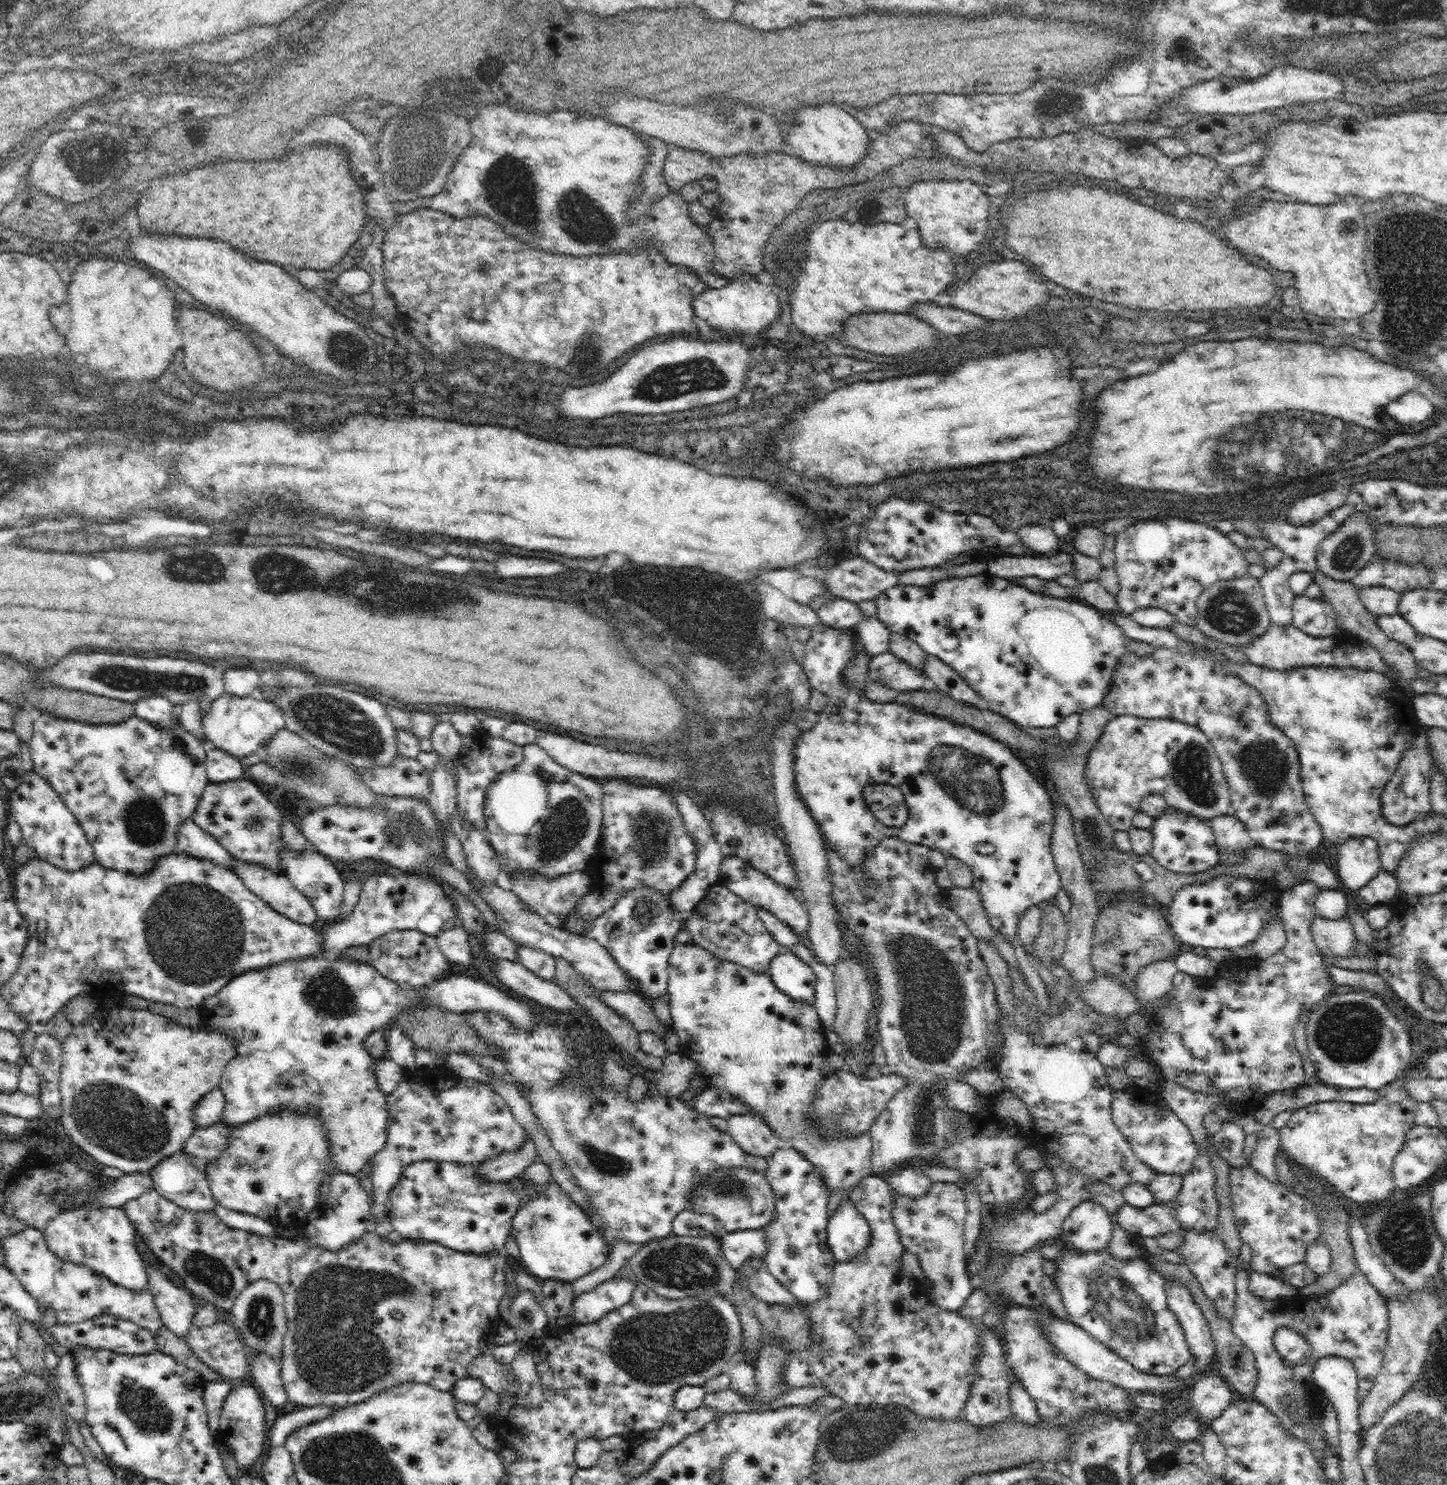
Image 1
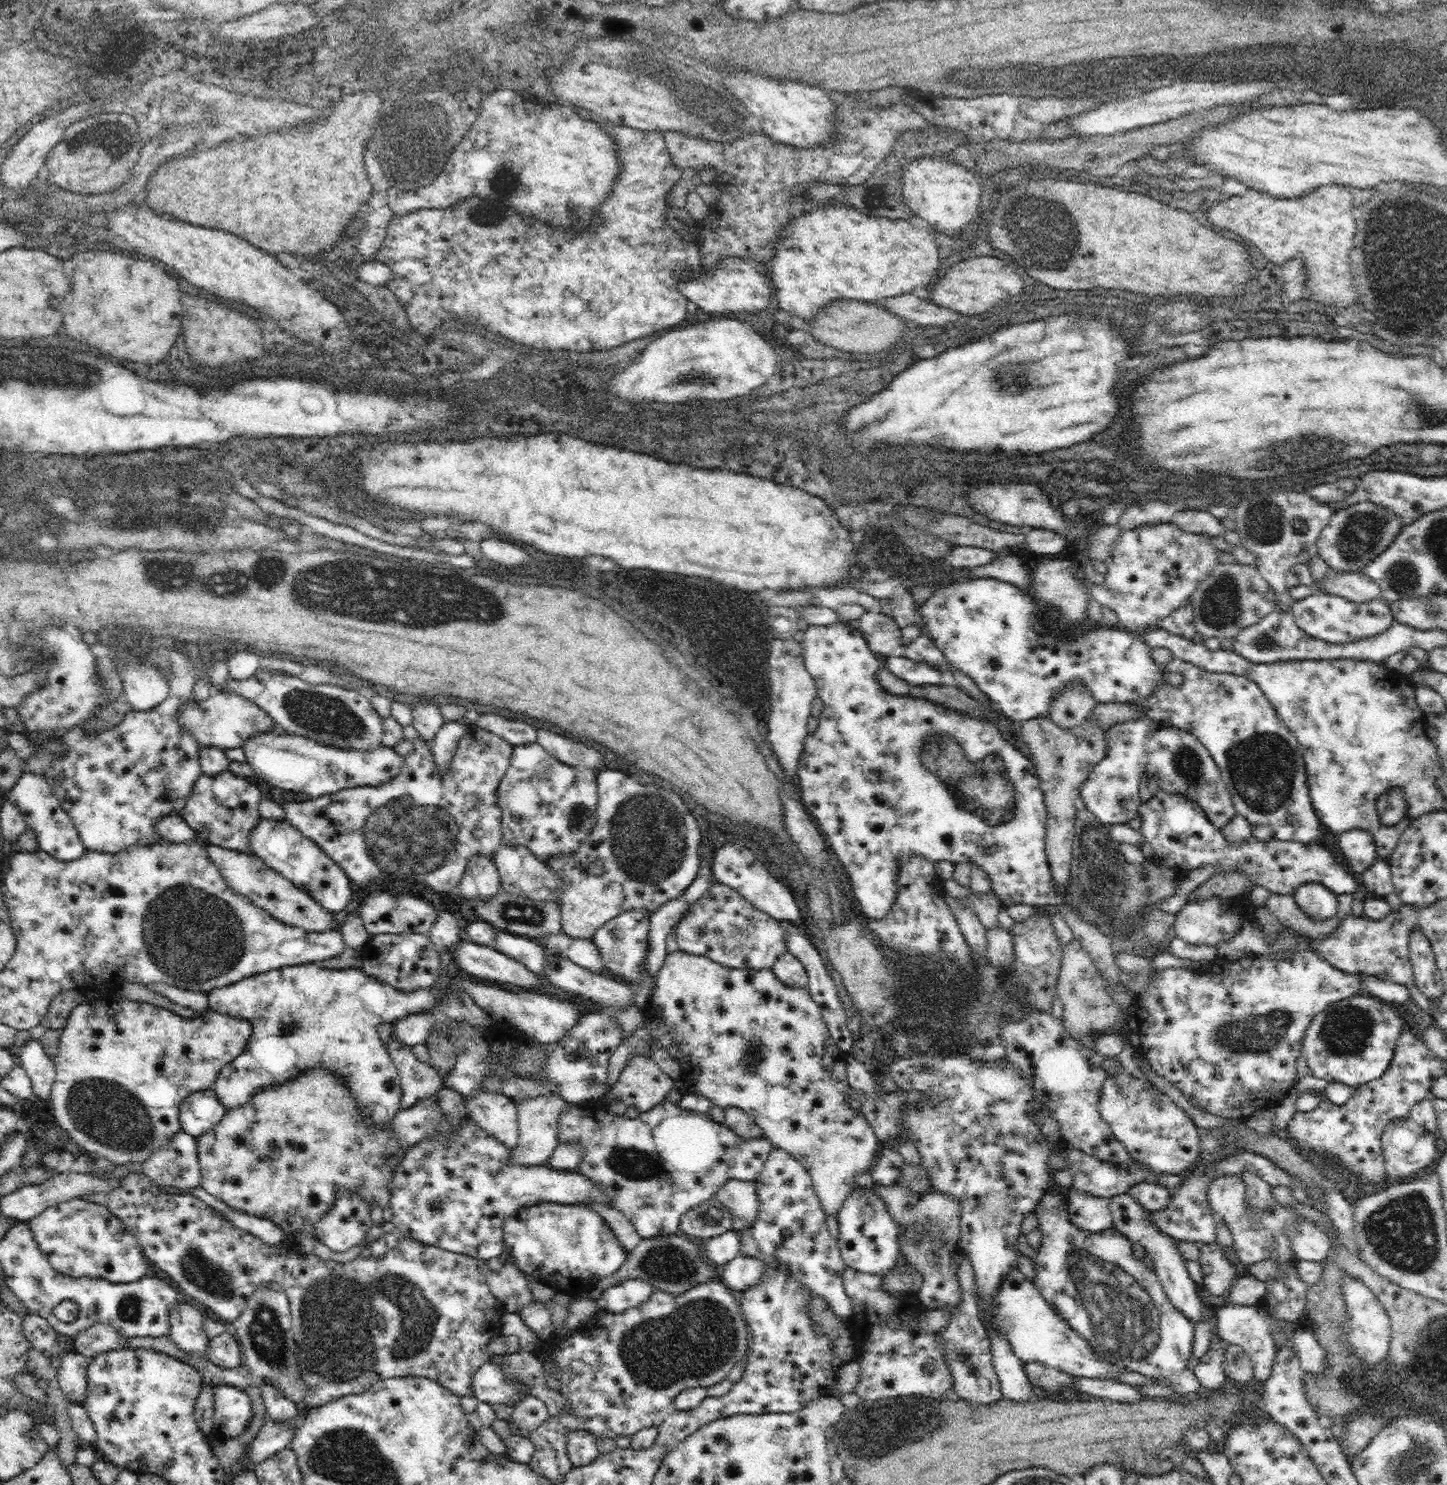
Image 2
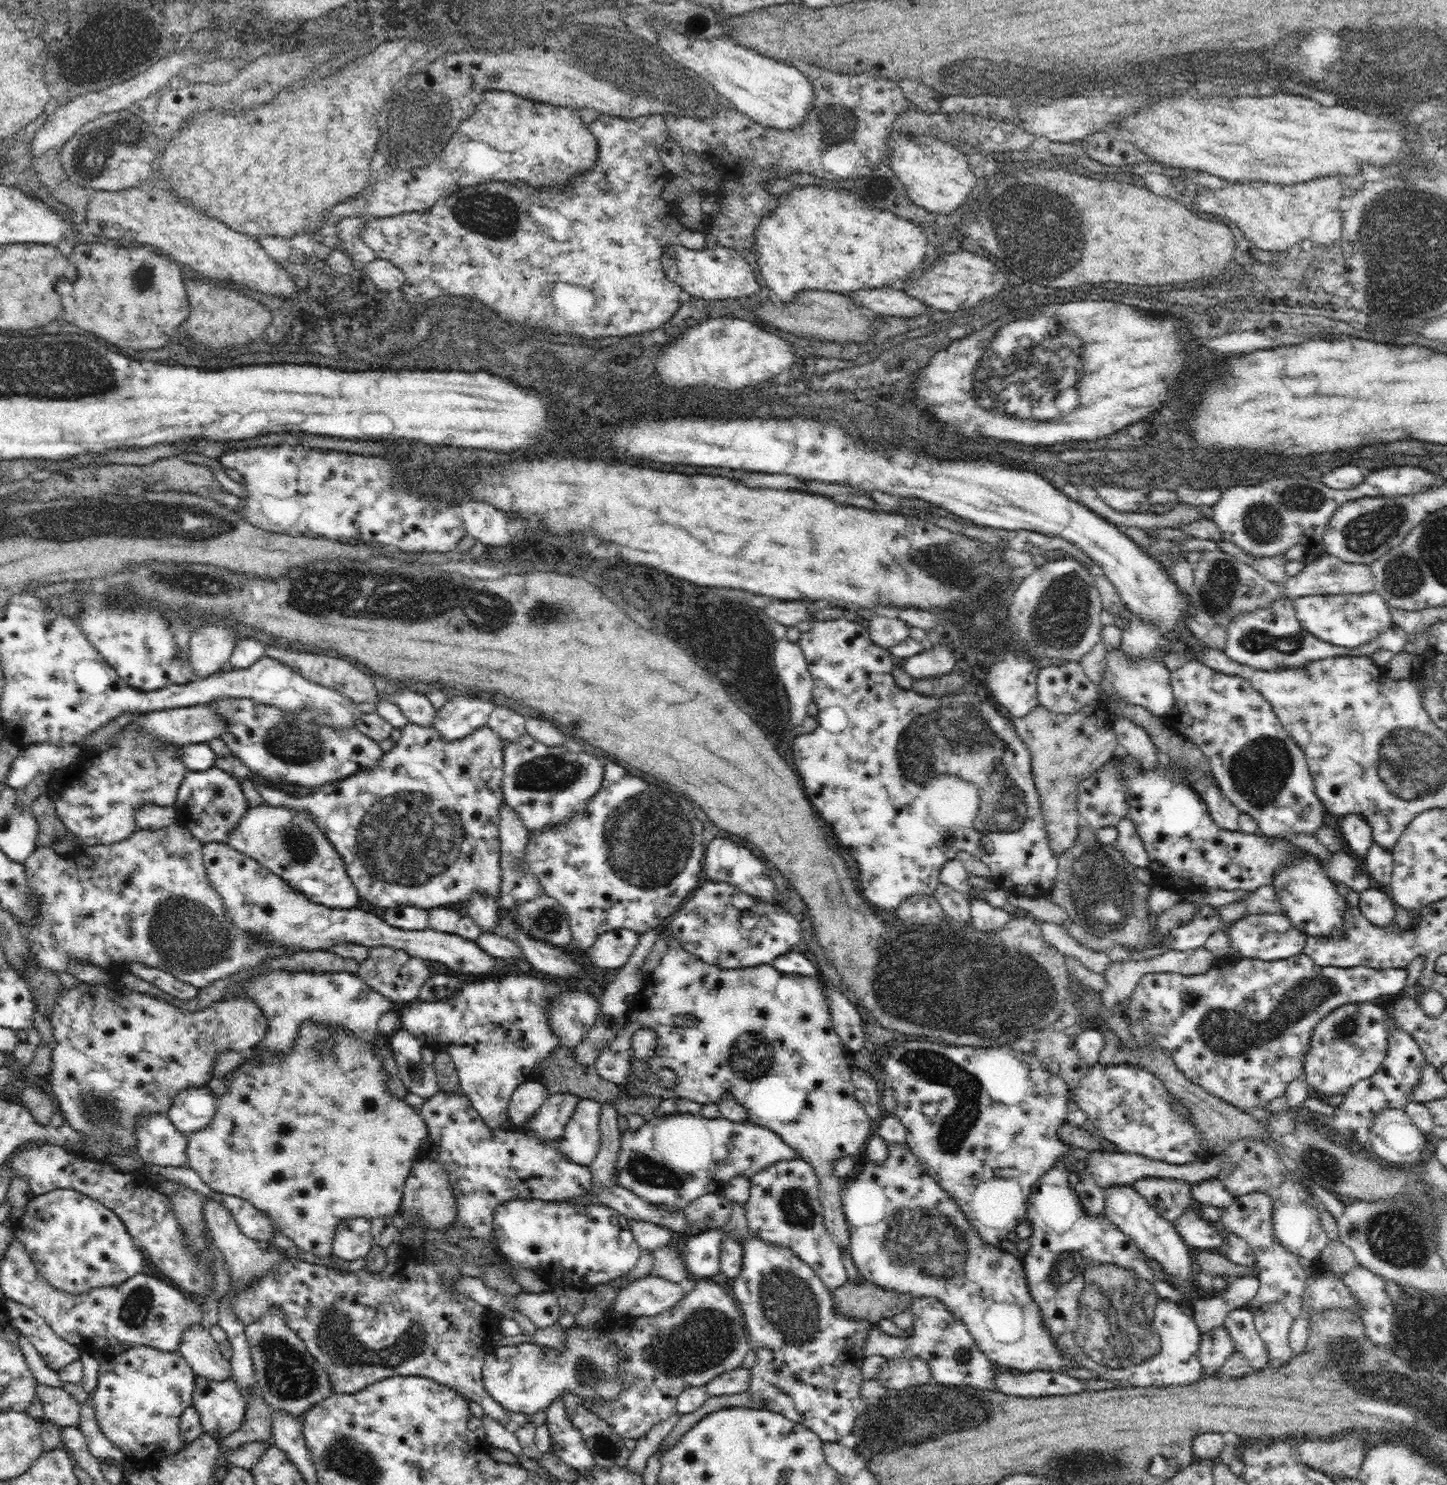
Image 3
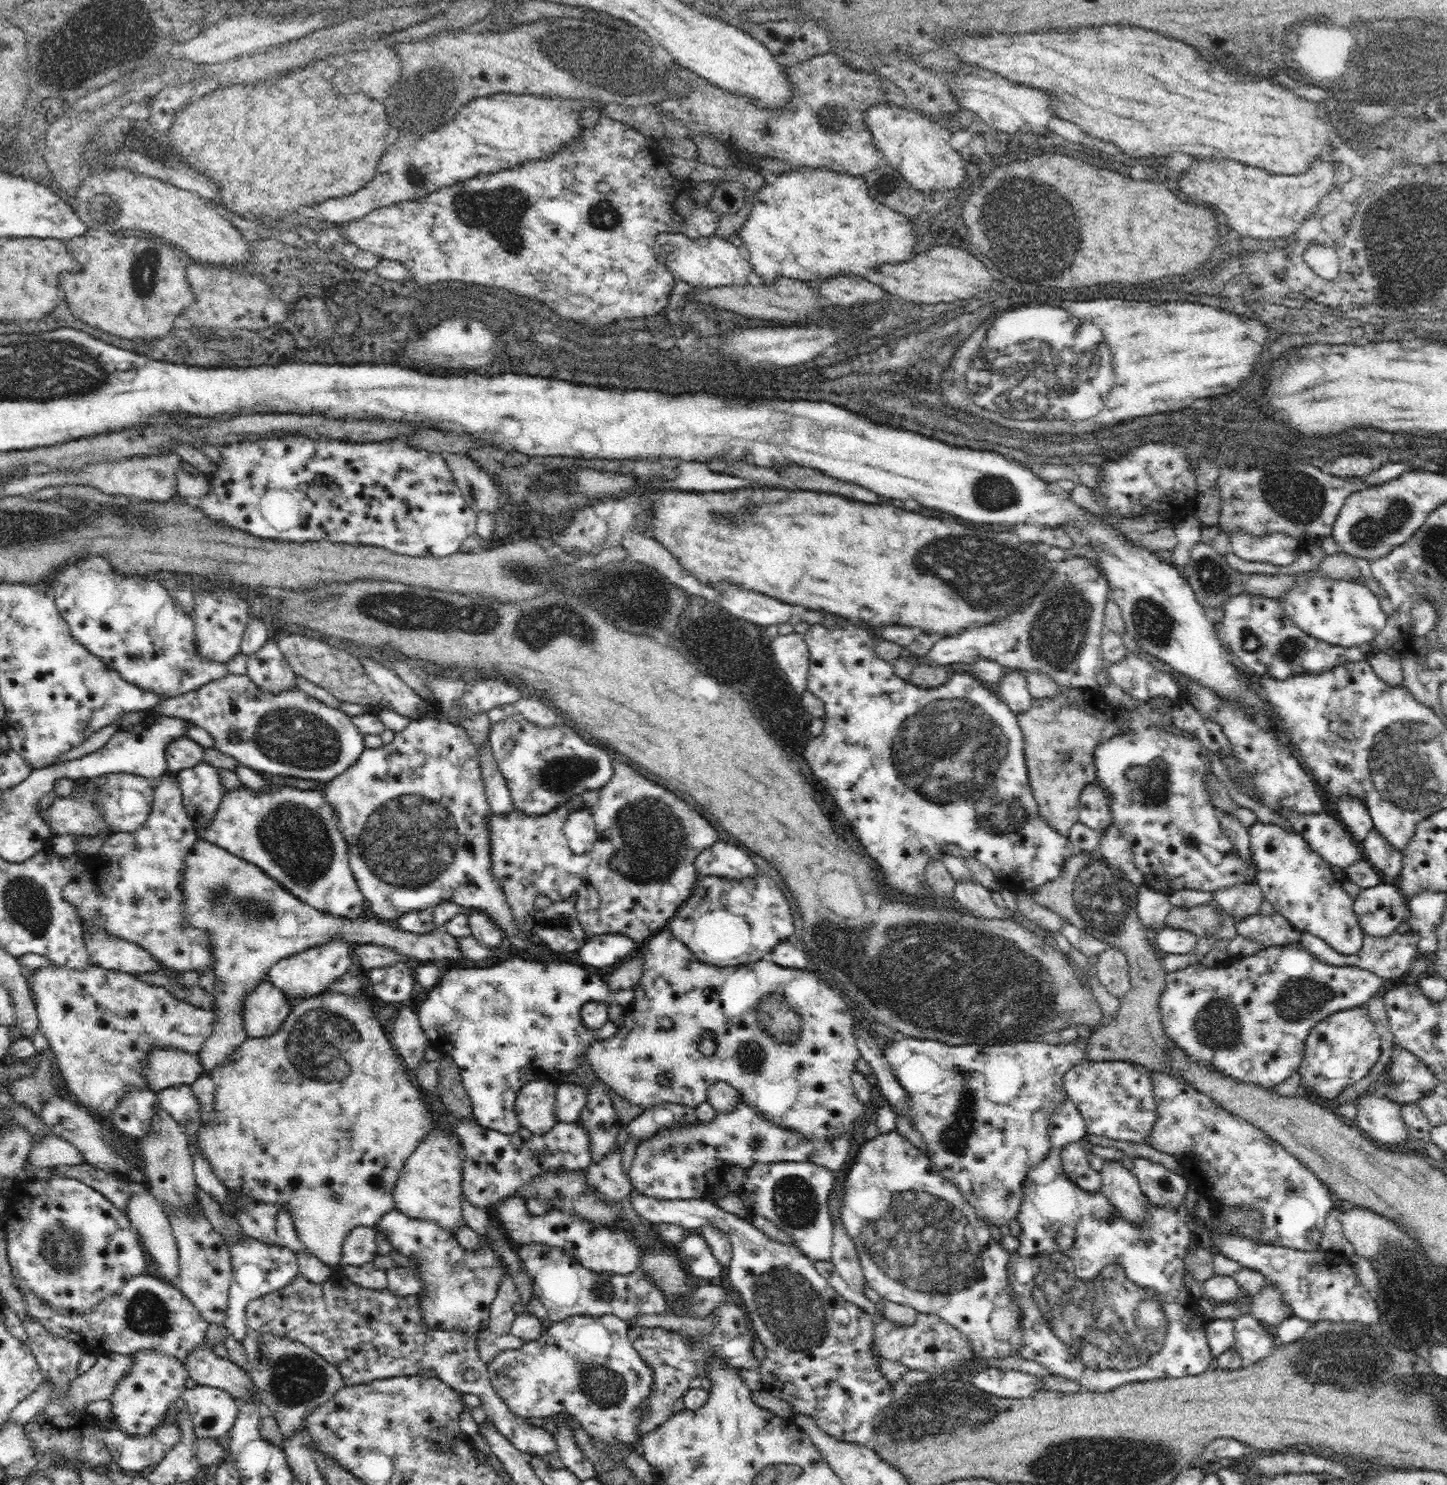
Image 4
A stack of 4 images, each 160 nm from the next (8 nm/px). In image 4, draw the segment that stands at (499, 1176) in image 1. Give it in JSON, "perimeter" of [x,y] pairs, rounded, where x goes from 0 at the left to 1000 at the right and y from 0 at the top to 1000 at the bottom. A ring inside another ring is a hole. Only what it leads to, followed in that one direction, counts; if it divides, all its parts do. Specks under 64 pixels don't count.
{"perimeter":[[[399,729],[388,729],[385,731],[383,749],[386,756],[399,756],[402,746],[405,745],[406,735]]]}

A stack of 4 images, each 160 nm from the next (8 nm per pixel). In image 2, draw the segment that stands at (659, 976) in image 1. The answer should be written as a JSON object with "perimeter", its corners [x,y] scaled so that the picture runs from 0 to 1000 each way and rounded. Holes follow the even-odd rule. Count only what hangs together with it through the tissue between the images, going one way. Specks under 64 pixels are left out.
{"perimeter":[[[444,611],[442,613],[435,613],[435,614],[428,614],[427,617],[420,620],[416,625],[413,625],[409,632],[410,635],[413,638],[417,651],[421,657],[426,658],[432,661],[440,663],[438,676],[444,681],[446,676],[451,675],[451,669],[453,668],[453,660],[446,656],[444,649],[448,642],[448,628],[449,617]]]}

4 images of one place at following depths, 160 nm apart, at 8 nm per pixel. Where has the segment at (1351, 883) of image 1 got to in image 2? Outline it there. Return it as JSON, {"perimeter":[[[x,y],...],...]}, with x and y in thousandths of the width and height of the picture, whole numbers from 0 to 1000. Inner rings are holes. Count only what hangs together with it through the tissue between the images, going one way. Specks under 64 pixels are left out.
{"perimeter":[[[934,558],[925,564],[931,585],[939,591],[949,582],[950,578],[952,577],[952,571],[948,561]]]}

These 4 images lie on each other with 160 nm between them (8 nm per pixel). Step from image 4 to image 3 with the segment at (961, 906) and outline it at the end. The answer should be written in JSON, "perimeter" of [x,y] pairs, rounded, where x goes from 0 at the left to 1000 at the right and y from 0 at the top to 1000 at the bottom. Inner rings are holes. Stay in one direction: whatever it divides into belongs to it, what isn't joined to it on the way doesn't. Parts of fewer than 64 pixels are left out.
{"perimeter":[[[670,605],[671,624],[677,628],[690,629],[699,615],[686,610],[680,605]]]}

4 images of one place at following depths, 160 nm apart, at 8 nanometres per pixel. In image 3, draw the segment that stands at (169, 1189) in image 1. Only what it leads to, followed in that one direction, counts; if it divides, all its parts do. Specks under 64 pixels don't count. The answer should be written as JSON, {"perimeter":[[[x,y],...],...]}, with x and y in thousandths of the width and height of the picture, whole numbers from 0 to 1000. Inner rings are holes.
{"perimeter":[[[97,752],[94,760],[94,774],[100,784],[109,786],[124,786],[129,782],[129,768],[115,752]]]}

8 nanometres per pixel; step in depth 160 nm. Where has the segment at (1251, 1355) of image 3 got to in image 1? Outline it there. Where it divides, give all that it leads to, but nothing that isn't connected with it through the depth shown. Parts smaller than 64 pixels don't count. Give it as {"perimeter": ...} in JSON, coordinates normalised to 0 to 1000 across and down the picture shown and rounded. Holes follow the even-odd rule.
{"perimeter":[[[858,849],[856,850],[856,854],[855,854],[855,859],[854,859],[854,867],[855,867],[855,872],[853,875],[853,881],[853,885],[851,888],[851,894],[853,896],[853,898],[866,910],[866,912],[867,913],[867,921],[869,923],[869,928],[869,928],[869,933],[867,935],[867,937],[865,939],[865,941],[867,943],[871,944],[874,945],[874,947],[876,947],[876,949],[879,951],[879,952],[882,953],[883,954],[883,956],[891,965],[894,966],[894,967],[901,969],[904,973],[905,973],[905,976],[907,976],[907,978],[908,978],[908,982],[909,982],[909,984],[912,986],[913,989],[915,989],[914,986],[915,986],[915,982],[916,980],[916,975],[918,974],[918,972],[916,971],[916,967],[915,964],[913,962],[913,960],[912,960],[912,952],[913,952],[913,945],[915,944],[917,944],[916,941],[914,939],[914,937],[910,933],[908,932],[908,929],[907,929],[907,921],[909,919],[909,916],[914,913],[927,913],[929,914],[931,914],[932,916],[934,916],[936,918],[936,921],[938,924],[938,929],[940,933],[940,939],[938,941],[938,944],[941,945],[941,943],[947,937],[947,935],[950,933],[950,929],[952,927],[952,925],[953,925],[953,923],[954,922],[954,919],[956,917],[956,913],[957,910],[957,905],[959,904],[959,897],[960,896],[960,882],[959,881],[959,876],[956,873],[955,873],[950,866],[947,865],[947,863],[945,861],[945,859],[943,859],[941,857],[938,855],[936,858],[934,858],[929,865],[927,865],[926,866],[922,867],[921,870],[918,871],[916,871],[916,873],[914,873],[909,873],[906,874],[904,872],[898,872],[898,873],[893,873],[889,876],[886,876],[885,875],[883,875],[875,875],[874,874],[871,874],[870,873],[868,873],[867,871],[865,870],[865,869],[862,867],[862,859],[864,859],[865,855],[860,852]],[[883,894],[892,894],[893,896],[896,896],[901,901],[905,904],[905,906],[905,912],[902,914],[902,916],[898,919],[891,919],[891,918],[889,918],[883,911],[882,911],[882,908],[880,908],[880,903],[879,903],[879,900],[880,900],[880,897],[883,896]],[[891,942],[894,942],[897,943],[897,945],[894,945],[894,947],[896,946],[899,946],[900,945],[903,945],[903,949],[904,949],[904,954],[905,954],[905,956],[903,958],[903,959],[895,959],[895,956],[892,955],[892,949],[889,948],[889,944]]]}

